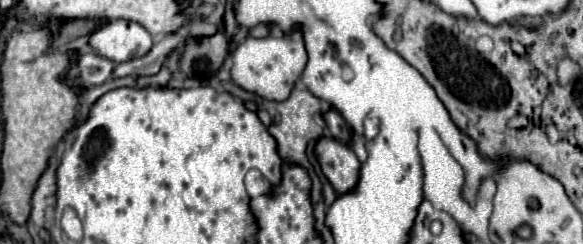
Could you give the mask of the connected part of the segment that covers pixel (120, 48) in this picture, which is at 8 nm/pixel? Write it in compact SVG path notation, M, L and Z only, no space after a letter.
M112 20L90 34L90 44L112 62L120 64L146 56L152 48L152 36L132 20Z

